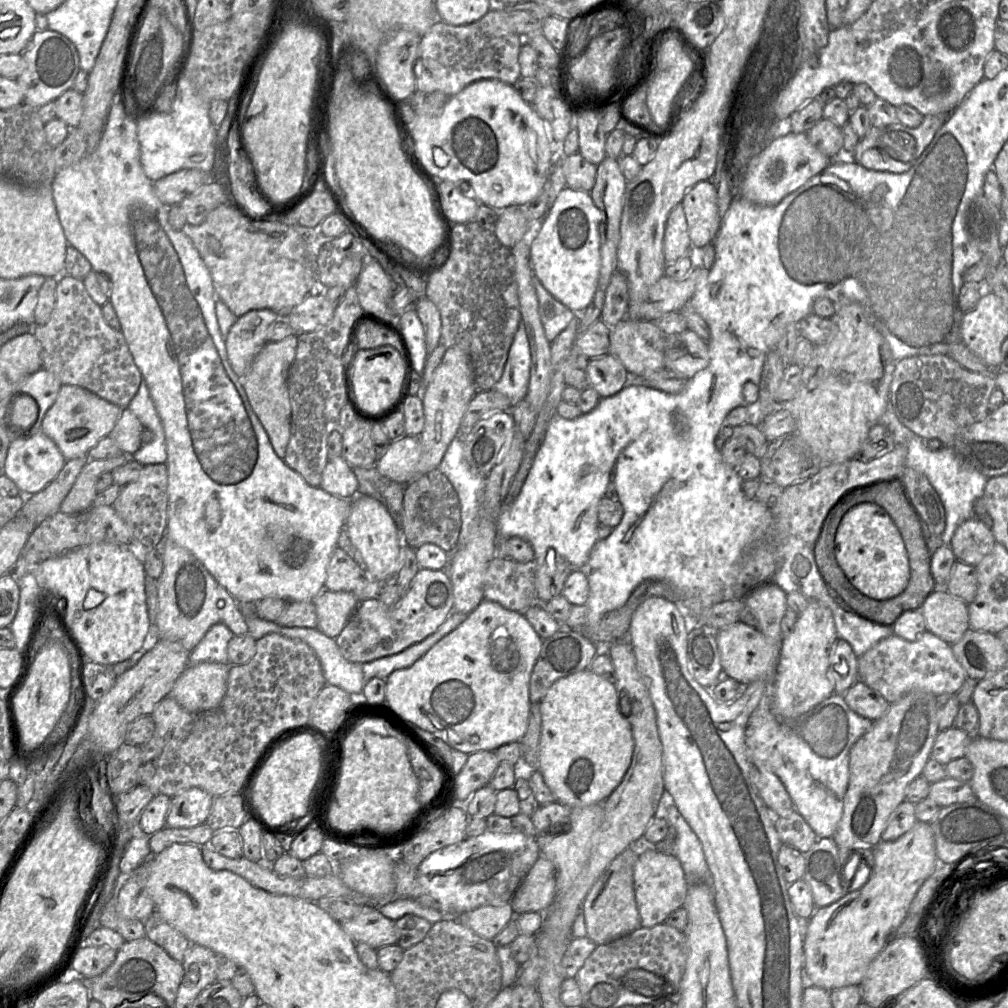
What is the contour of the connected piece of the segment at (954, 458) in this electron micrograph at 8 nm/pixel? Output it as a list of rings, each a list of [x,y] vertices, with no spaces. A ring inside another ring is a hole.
[[[889,395],[889,404],[884,412],[884,414],[879,418],[878,423],[886,427],[889,432],[893,436],[893,440],[895,445],[898,444],[906,444],[908,447],[908,454],[906,458],[906,467],[913,468],[917,471],[923,473],[933,487],[936,489],[937,493],[939,494],[946,513],[946,527],[944,532],[941,535],[941,539],[943,541],[943,545],[950,545],[952,537],[956,531],[956,529],[961,525],[964,521],[974,517],[974,503],[975,501],[980,498],[984,497],[985,487],[988,481],[988,477],[974,469],[973,467],[969,466],[968,464],[964,463],[952,450],[951,447],[944,446],[938,450],[930,450],[925,445],[925,439],[921,438],[920,436],[916,435],[913,431],[907,428],[904,424],[900,422],[897,415],[895,414],[893,408],[890,405],[890,395]]]

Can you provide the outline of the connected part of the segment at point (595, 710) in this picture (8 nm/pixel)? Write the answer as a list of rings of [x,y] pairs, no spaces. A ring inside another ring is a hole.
[[[585,669],[558,679],[540,702],[542,732],[538,770],[556,802],[571,808],[603,803],[622,782],[632,762],[634,737],[628,712],[626,718],[618,713],[618,699],[615,684]]]

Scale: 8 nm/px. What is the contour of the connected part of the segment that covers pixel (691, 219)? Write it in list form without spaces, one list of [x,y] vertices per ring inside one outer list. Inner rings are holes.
[[[712,180],[701,181],[689,189],[681,202],[688,225],[692,250],[702,250],[712,244],[722,224],[718,211],[717,186]]]

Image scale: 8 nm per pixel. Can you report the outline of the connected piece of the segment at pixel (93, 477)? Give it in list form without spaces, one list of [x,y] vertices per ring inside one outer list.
[[[121,454],[110,459],[89,460],[63,500],[60,511],[64,514],[77,514],[91,508],[98,494],[95,487],[98,476],[103,472],[112,472],[129,459],[130,456]]]

